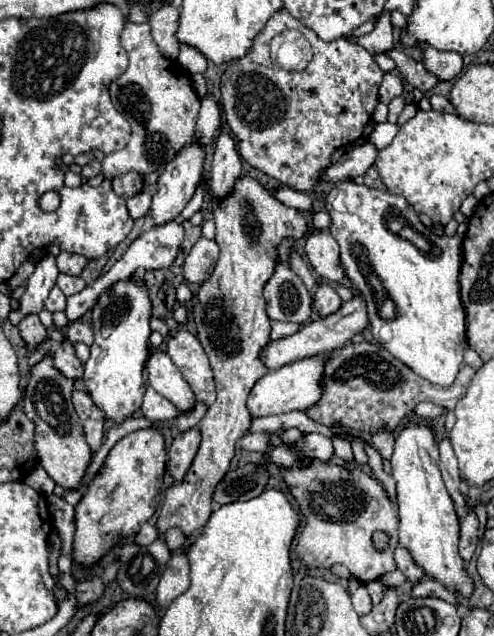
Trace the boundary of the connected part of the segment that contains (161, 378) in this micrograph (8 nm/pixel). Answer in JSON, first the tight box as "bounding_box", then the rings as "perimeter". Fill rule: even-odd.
{"bounding_box":[146,351,194,411],"perimeter":[[[154,351],[148,355],[146,373],[148,373],[148,385],[154,387],[160,395],[170,399],[182,411],[192,409],[194,393],[164,351]]]}

